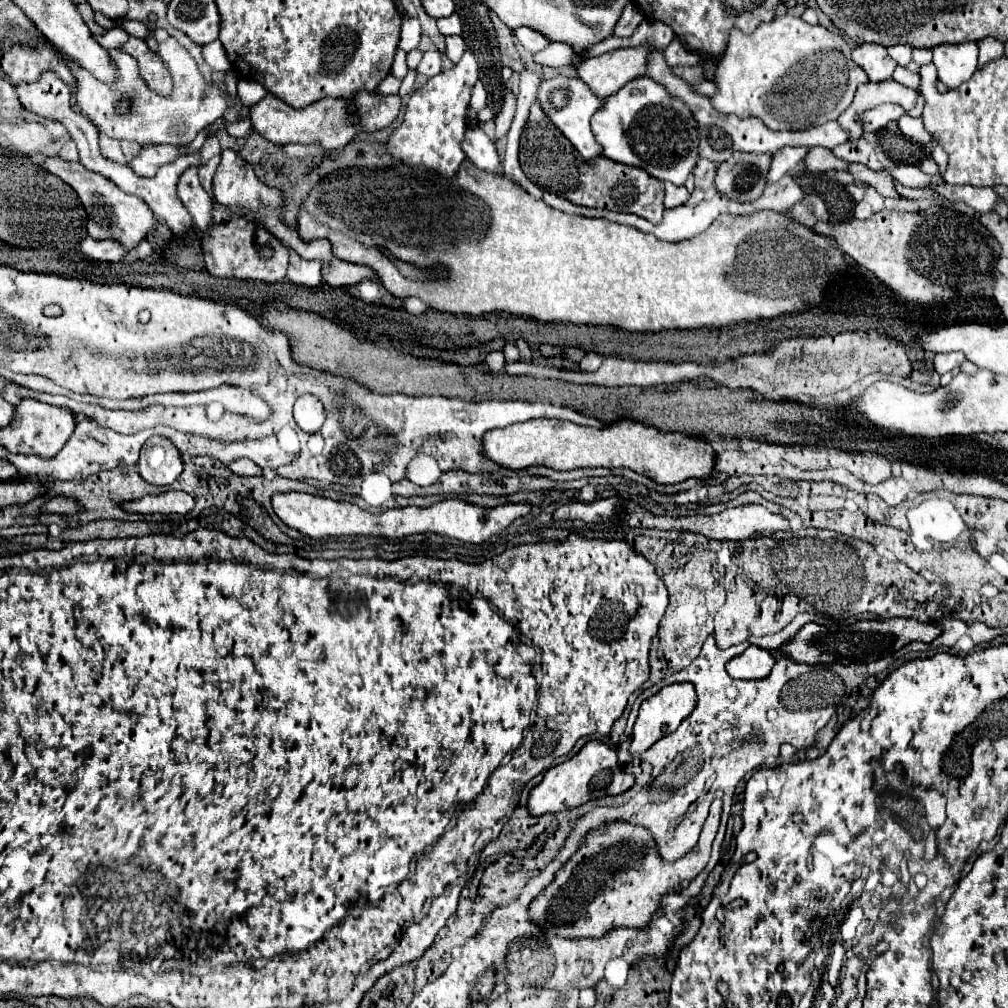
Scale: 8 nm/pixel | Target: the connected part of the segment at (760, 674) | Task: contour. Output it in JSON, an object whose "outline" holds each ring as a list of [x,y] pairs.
{"outline":[[[751,644],[743,654],[731,658],[725,668],[731,678],[757,680],[757,678],[767,678],[773,666],[775,666],[773,652]]]}

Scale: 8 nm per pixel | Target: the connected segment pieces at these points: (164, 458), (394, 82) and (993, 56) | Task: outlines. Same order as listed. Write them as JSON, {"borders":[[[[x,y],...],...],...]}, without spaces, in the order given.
{"borders":[[[[151,436],[141,448],[137,468],[145,482],[155,486],[169,486],[181,476],[183,462],[181,454],[169,440],[163,436]]],[[[387,76],[387,78],[379,84],[379,92],[381,92],[381,94],[397,94],[399,86],[401,86],[401,80],[399,80],[399,78]]],[[[985,38],[979,40],[979,68],[981,64],[987,64],[989,60],[997,60],[1003,56],[1003,44],[993,40],[993,38]]]]}

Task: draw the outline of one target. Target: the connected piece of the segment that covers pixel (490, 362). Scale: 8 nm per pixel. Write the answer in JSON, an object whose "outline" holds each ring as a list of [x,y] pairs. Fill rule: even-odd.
{"outline":[[[491,352],[491,354],[487,354],[485,362],[487,362],[487,366],[489,366],[493,372],[501,372],[501,370],[503,370],[503,366],[505,366],[503,352]]]}

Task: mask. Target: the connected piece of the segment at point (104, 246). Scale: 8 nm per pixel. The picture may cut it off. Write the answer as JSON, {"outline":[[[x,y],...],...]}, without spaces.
{"outline":[[[89,236],[77,244],[77,252],[95,262],[119,262],[125,256],[115,240],[93,240]]]}

